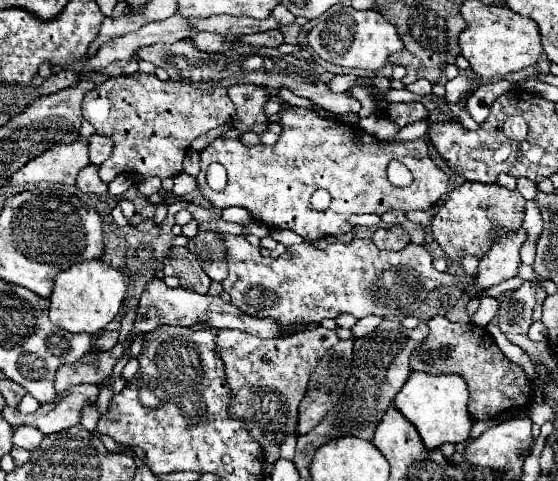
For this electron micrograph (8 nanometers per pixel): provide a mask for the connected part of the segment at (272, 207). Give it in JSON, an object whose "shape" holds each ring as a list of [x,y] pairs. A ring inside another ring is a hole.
{"shape":[[[303,107],[281,111],[281,127],[283,133],[273,147],[247,147],[239,138],[225,139],[225,135],[215,139],[201,151],[201,173],[197,177],[201,193],[219,209],[243,207],[255,221],[269,229],[291,229],[305,241],[313,241],[351,231],[347,217],[353,213],[383,215],[391,209],[427,211],[449,191],[449,179],[429,159],[429,143],[425,139],[405,143],[377,141],[364,131],[333,119],[323,119],[315,115],[315,111]],[[391,159],[401,161],[413,173],[413,183],[409,187],[399,189],[389,183],[385,169]],[[211,161],[217,161],[227,169],[225,191],[213,191],[205,181]],[[315,189],[327,189],[331,195],[331,205],[325,211],[309,207]]]}

